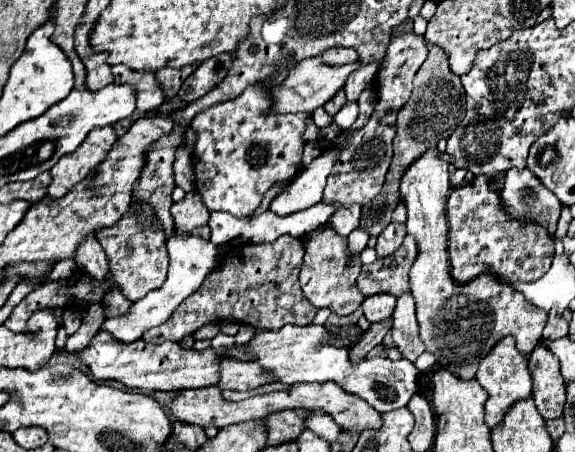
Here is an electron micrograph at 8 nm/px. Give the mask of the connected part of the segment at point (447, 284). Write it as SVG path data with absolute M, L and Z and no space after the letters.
M431 146L421 158L417 158L403 174L399 196L401 202L407 208L407 234L415 238L417 242L417 258L409 270L409 286L411 294L417 302L417 322L419 322L419 336L423 344L427 346L427 352L431 352L439 366L447 368L451 374L459 376L461 380L473 380L477 366L489 350L501 342L505 336L513 336L517 340L517 350L521 354L531 354L535 344L541 340L543 326L547 322L547 312L539 310L531 302L527 302L521 294L513 290L513 286L499 282L491 274L483 274L469 282L469 286L459 286L451 274L449 274L449 260L447 260L447 218L445 218L445 204L449 196L449 162L441 158L437 146Z

